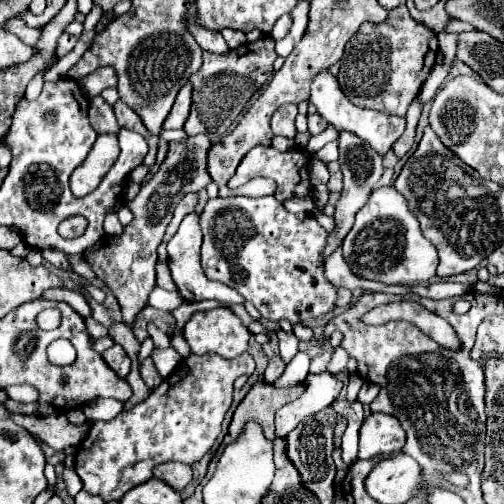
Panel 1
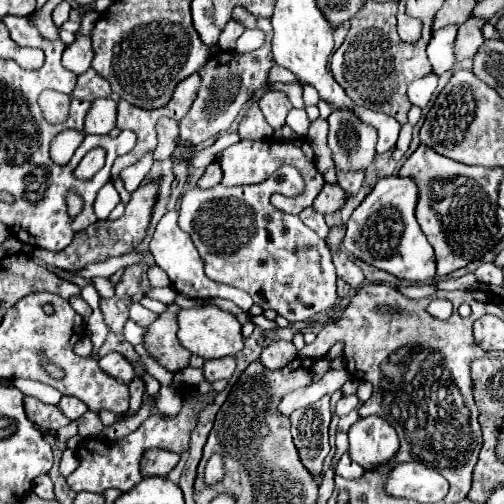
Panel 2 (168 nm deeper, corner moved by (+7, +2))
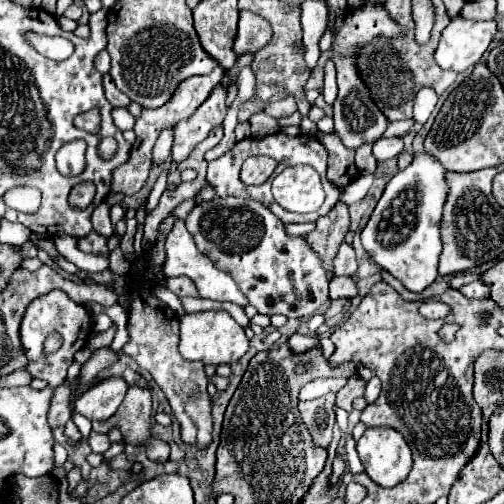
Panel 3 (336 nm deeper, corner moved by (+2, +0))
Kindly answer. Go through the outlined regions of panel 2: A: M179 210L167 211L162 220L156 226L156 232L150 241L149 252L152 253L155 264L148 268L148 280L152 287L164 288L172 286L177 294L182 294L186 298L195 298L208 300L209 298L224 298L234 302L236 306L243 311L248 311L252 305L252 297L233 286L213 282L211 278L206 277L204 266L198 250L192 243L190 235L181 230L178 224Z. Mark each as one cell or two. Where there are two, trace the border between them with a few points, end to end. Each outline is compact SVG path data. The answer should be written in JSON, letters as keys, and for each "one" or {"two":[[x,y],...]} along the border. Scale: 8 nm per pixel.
{"A":{"two":[[155,264],[167,275],[171,285]]}}

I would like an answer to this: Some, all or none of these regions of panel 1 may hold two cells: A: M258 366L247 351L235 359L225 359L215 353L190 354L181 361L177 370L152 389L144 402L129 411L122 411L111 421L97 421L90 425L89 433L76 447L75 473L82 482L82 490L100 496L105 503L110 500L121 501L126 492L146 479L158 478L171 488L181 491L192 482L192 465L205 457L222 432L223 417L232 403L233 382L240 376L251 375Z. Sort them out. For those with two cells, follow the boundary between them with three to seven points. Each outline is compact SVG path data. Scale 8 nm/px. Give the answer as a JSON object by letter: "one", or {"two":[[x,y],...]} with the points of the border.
{"A":{"two":[[190,466],[178,460],[159,462],[152,469],[152,476]]}}

